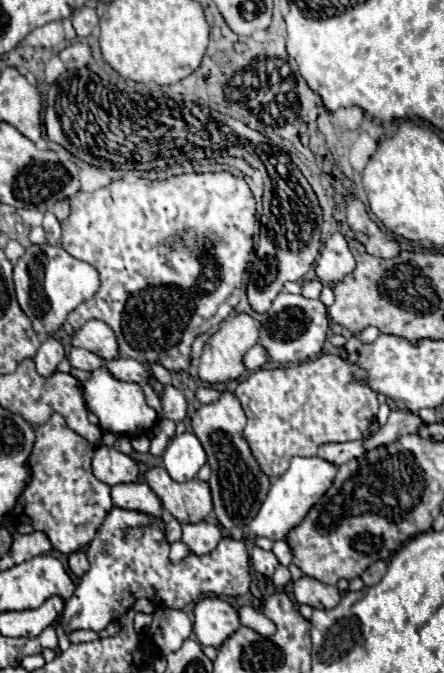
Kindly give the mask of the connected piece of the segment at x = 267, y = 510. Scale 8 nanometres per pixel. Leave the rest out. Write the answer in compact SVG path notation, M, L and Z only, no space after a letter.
M308 456L308 458L292 458L290 468L286 470L286 474L278 476L272 486L270 492L260 508L260 512L256 514L256 518L248 524L248 532L250 538L258 538L264 536L268 540L282 540L286 538L286 534L300 524L300 520L304 520L304 516L308 514L308 510L316 504L316 500L320 500L320 496L324 496L324 492L332 486L332 480L338 472L338 466L322 460L318 456Z

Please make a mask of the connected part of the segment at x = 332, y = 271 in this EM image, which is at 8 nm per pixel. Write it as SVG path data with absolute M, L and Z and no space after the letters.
M336 232L328 238L320 258L316 260L316 276L324 284L334 284L342 280L348 272L352 272L354 266L356 262L352 252L348 250L346 238L340 232Z

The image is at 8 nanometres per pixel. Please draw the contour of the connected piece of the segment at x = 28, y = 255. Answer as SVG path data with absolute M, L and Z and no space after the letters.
M32 244L14 264L14 288L18 304L30 318L34 332L54 334L78 304L96 294L100 280L94 266L70 256L62 246Z

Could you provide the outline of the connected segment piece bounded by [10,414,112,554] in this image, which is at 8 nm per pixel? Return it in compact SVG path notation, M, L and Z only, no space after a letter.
M52 414L48 422L34 426L34 448L26 462L32 476L16 500L14 510L10 512L12 522L18 524L18 516L28 520L34 530L46 532L56 550L72 554L84 550L106 514L112 508L110 486L96 480L92 474L92 452L94 446L70 430L60 414Z

